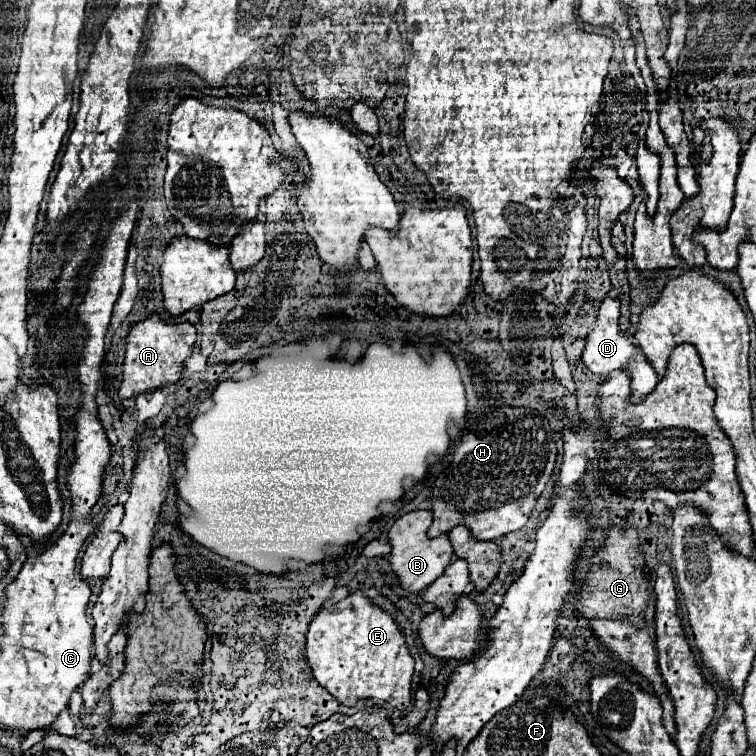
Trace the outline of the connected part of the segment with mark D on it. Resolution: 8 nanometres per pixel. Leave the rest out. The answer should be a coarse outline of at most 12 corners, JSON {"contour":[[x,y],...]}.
{"contour":[[619,300],[601,302],[583,364],[599,376],[625,370],[631,402],[643,402],[657,374],[619,330]]}

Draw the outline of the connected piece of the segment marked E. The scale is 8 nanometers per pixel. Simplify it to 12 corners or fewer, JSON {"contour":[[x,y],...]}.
{"contour":[[361,592],[309,624],[315,680],[345,706],[411,708],[403,632]]}

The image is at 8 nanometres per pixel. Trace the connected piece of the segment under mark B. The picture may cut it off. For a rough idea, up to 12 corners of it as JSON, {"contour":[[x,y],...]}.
{"contour":[[429,510],[389,530],[403,590],[425,590],[451,564],[447,534],[429,540]]}

